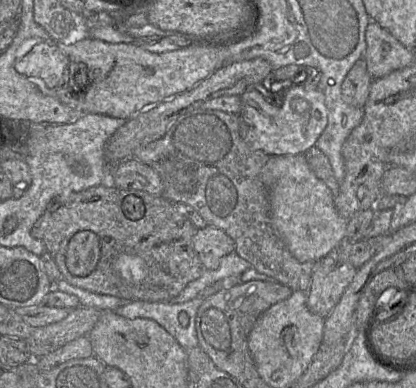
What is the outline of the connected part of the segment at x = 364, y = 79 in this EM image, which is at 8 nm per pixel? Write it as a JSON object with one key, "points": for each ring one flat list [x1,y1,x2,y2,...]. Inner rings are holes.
{"points":[[359,59,342,83,341,91,345,101,355,107,364,108,372,82,366,61]]}

